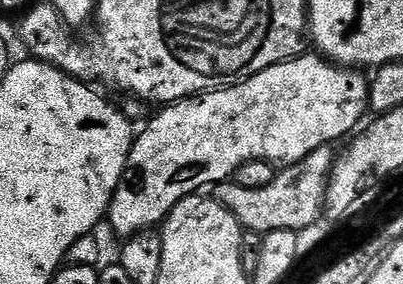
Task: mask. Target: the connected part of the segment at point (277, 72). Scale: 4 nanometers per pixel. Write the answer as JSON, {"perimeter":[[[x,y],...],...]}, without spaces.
{"perimeter":[[[303,53],[295,58],[286,60],[285,63],[272,65],[268,69],[250,76],[249,79],[242,80],[241,83],[233,83],[231,87],[220,87],[212,91],[203,91],[200,95],[191,95],[189,99],[180,99],[177,103],[163,106],[159,110],[162,112],[143,131],[139,130],[137,132],[134,140],[134,148],[130,150],[130,156],[126,162],[126,172],[122,175],[122,183],[119,185],[118,191],[114,194],[110,202],[108,223],[110,219],[111,229],[116,234],[122,235],[121,237],[139,235],[141,231],[157,228],[165,220],[166,216],[169,215],[170,210],[178,202],[186,198],[187,195],[192,195],[201,192],[203,189],[213,188],[219,183],[227,182],[233,176],[234,172],[240,169],[240,165],[244,165],[248,161],[260,161],[263,159],[265,163],[275,165],[299,163],[304,157],[308,157],[314,151],[326,149],[329,143],[334,143],[337,139],[342,138],[342,140],[345,140],[355,130],[353,127],[361,121],[362,114],[367,114],[368,104],[370,102],[370,84],[367,76],[362,76],[365,74],[361,70],[343,67],[323,57],[321,54],[313,54]]]}

